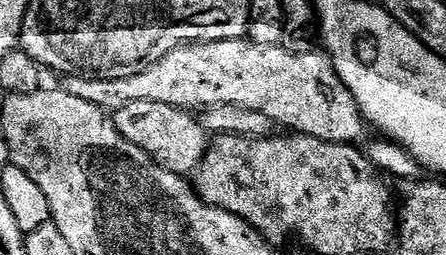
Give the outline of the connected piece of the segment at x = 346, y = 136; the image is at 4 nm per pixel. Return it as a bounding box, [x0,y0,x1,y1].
[65,39,365,144]

